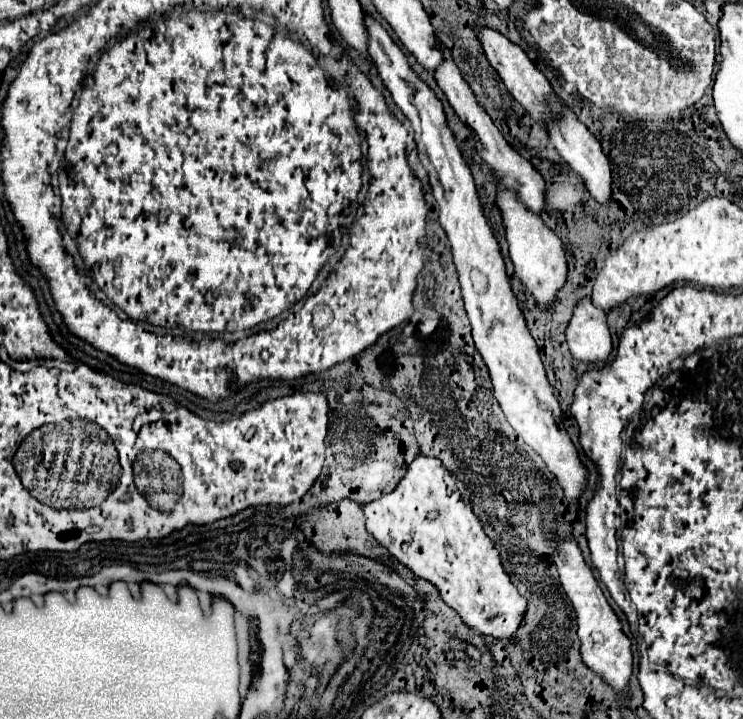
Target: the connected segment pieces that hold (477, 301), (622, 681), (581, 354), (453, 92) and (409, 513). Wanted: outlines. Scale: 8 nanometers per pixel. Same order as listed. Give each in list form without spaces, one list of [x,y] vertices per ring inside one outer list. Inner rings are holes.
[[[367,13],[363,23],[367,29],[369,57],[375,63],[385,87],[391,91],[393,101],[403,111],[403,115],[407,115],[415,131],[419,159],[429,173],[429,183],[439,205],[441,227],[451,241],[453,261],[461,281],[473,341],[483,357],[483,363],[489,369],[493,395],[499,401],[509,425],[523,437],[523,441],[527,441],[529,447],[533,447],[543,457],[551,473],[555,473],[567,501],[577,503],[581,491],[585,489],[587,469],[581,465],[579,453],[563,427],[559,401],[555,399],[553,389],[545,377],[539,349],[525,325],[525,317],[519,309],[517,297],[511,291],[499,243],[485,219],[471,169],[459,151],[453,131],[447,125],[443,105],[433,89],[413,73],[407,55],[389,37],[387,29]]]
[[[563,539],[557,545],[555,565],[559,571],[561,585],[569,597],[569,601],[575,607],[577,613],[577,635],[581,639],[581,655],[583,663],[595,671],[599,677],[603,677],[605,683],[609,683],[613,689],[627,689],[631,669],[633,669],[633,655],[631,655],[631,641],[621,631],[621,621],[609,607],[599,583],[595,581],[595,575],[587,561],[583,559],[583,553],[575,539]]]
[[[583,297],[583,301],[575,305],[565,337],[577,361],[607,361],[613,349],[605,311],[595,307],[589,297]]]
[[[439,41],[437,49],[443,53],[443,63],[435,69],[435,81],[441,87],[441,91],[445,93],[449,105],[453,107],[453,111],[459,115],[459,119],[473,131],[475,137],[475,147],[479,157],[501,177],[503,185],[515,189],[519,193],[519,199],[533,211],[533,213],[541,213],[543,209],[543,193],[545,193],[545,181],[543,177],[529,165],[527,159],[523,159],[519,153],[515,153],[515,149],[511,149],[511,145],[503,139],[503,135],[499,133],[499,129],[493,125],[491,117],[485,113],[485,109],[479,105],[479,101],[475,99],[471,87],[467,85],[467,81],[461,77],[459,67],[455,65],[451,51]]]
[[[419,455],[399,487],[363,507],[367,531],[413,575],[433,583],[441,599],[459,613],[465,625],[495,639],[515,643],[527,599],[519,595],[501,565],[499,551],[483,531],[477,515],[463,501],[465,486],[439,459]]]

